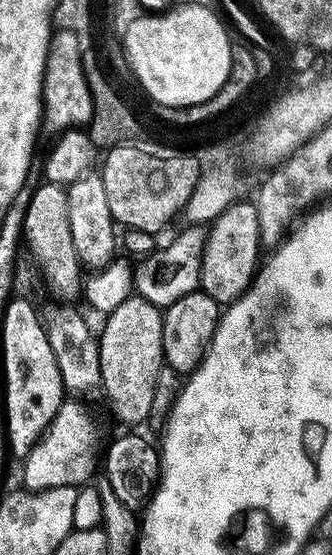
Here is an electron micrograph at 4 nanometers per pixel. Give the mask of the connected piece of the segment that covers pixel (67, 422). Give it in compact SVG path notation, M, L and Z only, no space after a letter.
M64 401L50 429L22 463L22 485L29 490L48 490L58 486L82 487L96 477L95 457L98 454L100 457L99 434L95 431L90 412L79 402Z

